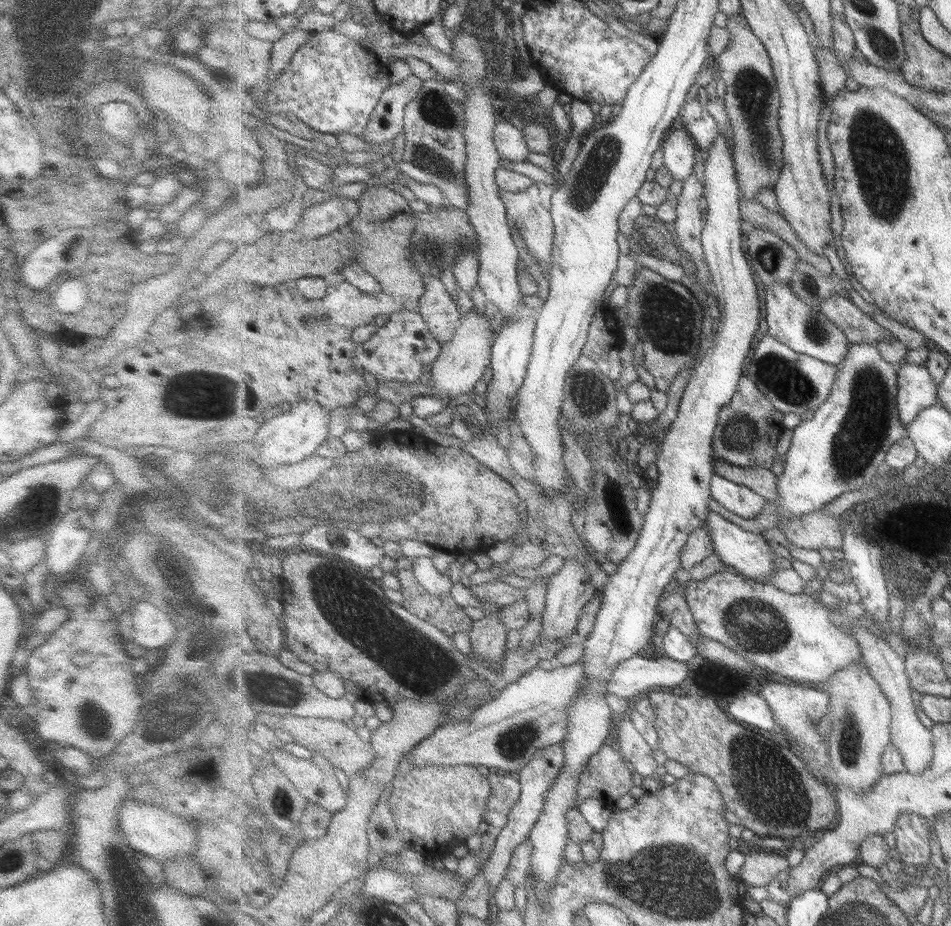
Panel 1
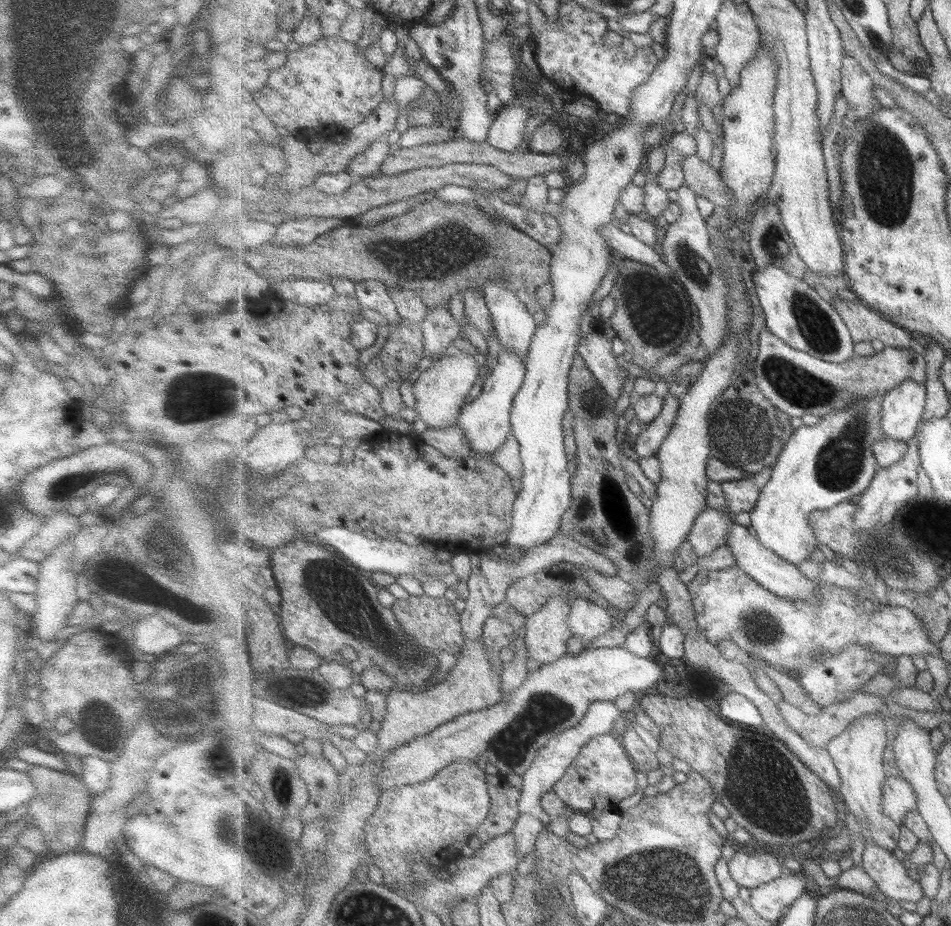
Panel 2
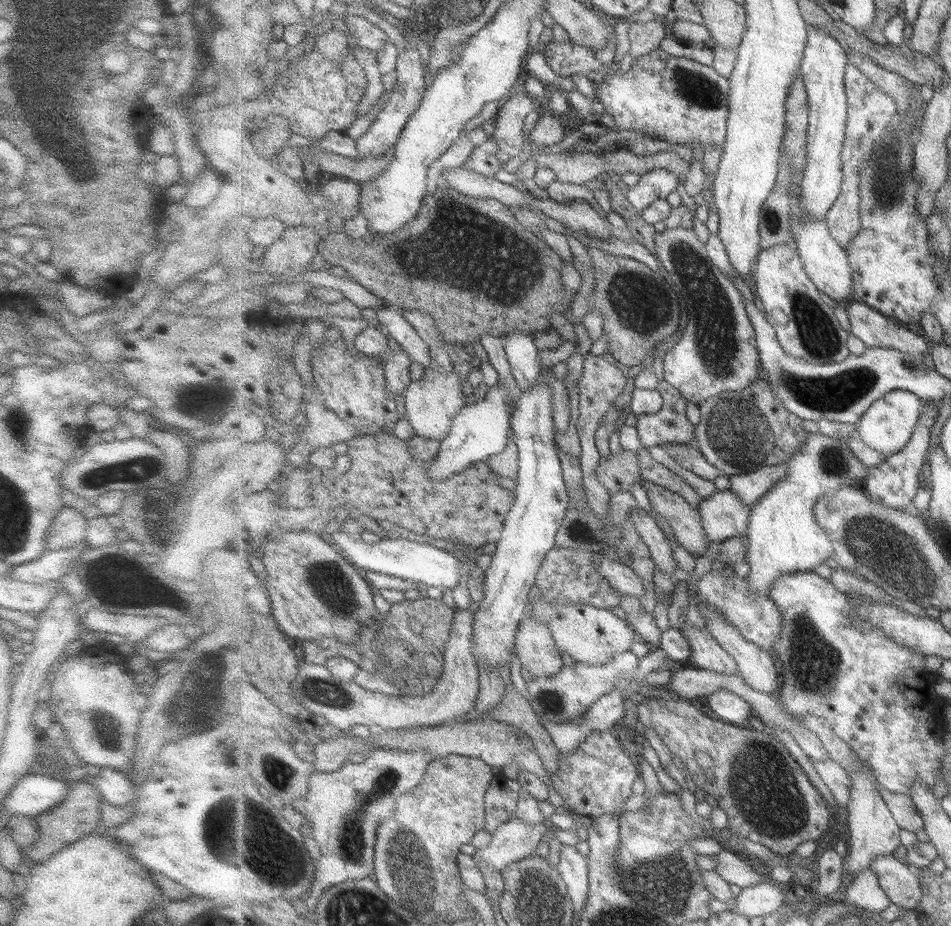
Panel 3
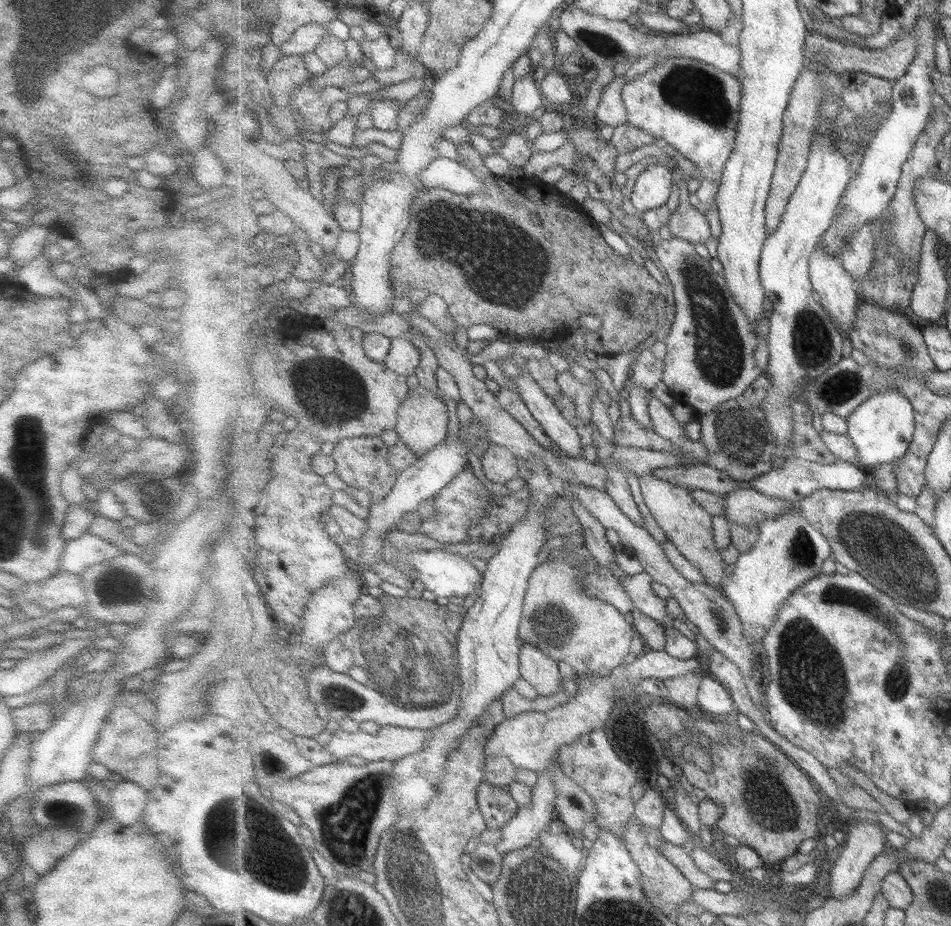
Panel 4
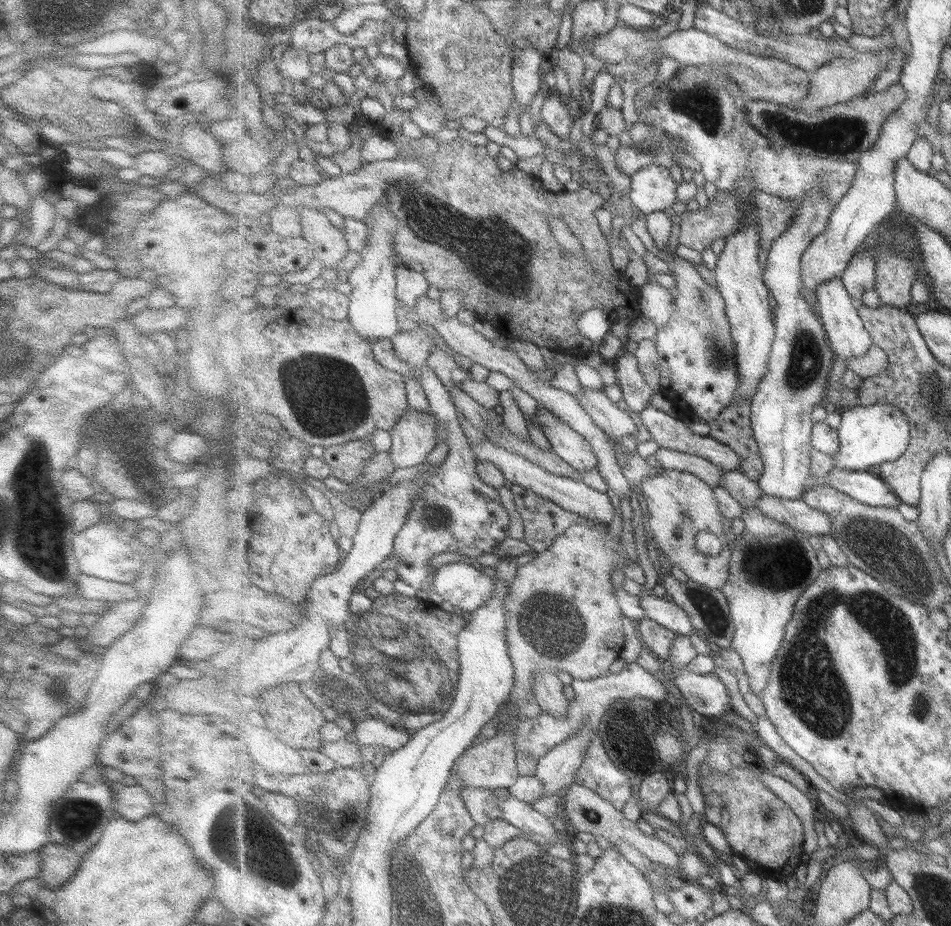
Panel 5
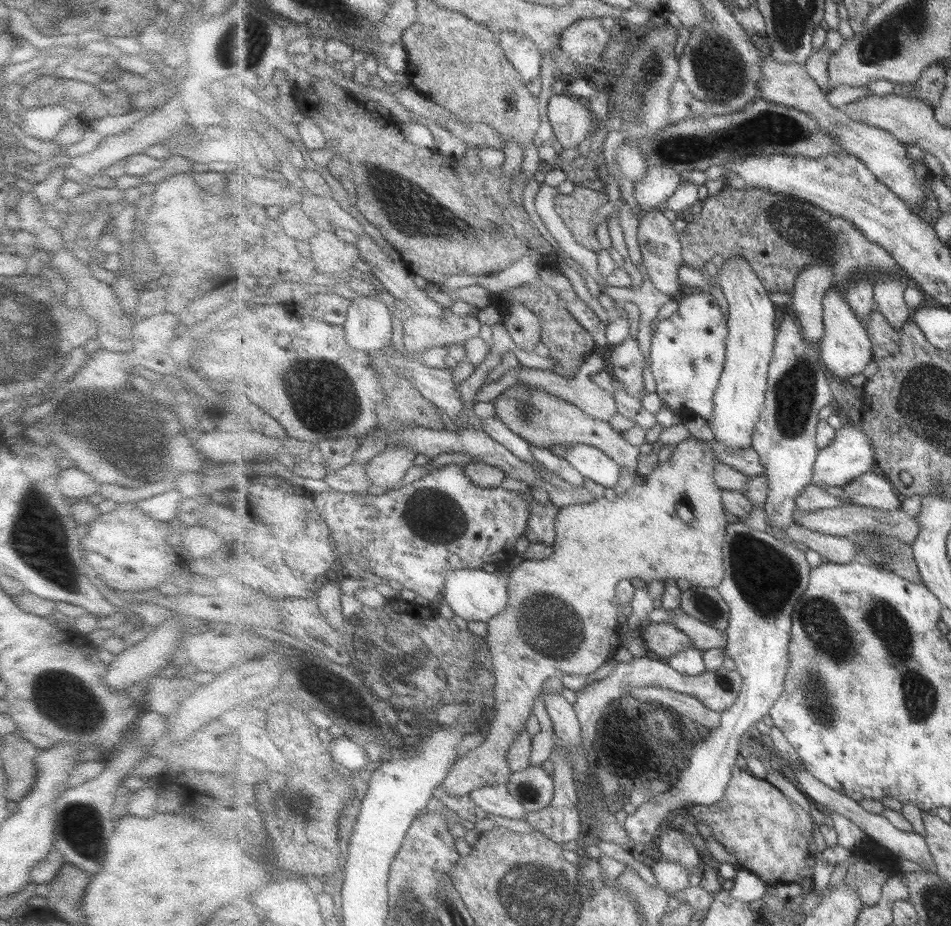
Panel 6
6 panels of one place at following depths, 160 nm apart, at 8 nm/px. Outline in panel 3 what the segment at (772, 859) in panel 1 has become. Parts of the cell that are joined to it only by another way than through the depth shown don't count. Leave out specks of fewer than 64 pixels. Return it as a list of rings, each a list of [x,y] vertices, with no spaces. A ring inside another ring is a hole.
[[[723,850],[719,855],[715,855],[717,871],[728,883],[735,884],[741,889],[759,884],[763,879],[769,879],[767,871],[761,872],[755,870],[749,861],[747,855],[745,858],[739,858],[737,851]]]

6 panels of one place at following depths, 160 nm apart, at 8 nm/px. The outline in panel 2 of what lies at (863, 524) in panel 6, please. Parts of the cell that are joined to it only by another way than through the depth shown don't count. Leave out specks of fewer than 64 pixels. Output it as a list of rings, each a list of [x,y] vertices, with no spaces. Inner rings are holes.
[[[707,507],[707,511],[705,511],[693,525],[692,531],[688,536],[688,542],[699,558],[711,554],[711,552],[717,550],[720,546],[726,545],[727,539],[729,538],[730,528],[735,523],[733,523],[731,516],[725,513],[725,511],[731,512],[731,510],[724,510],[720,512],[719,510],[713,510],[713,508]]]

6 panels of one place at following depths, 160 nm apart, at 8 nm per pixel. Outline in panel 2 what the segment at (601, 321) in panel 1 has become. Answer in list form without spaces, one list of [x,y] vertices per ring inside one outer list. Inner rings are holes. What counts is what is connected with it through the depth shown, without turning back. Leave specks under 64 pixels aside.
[[[596,321],[593,329],[582,339],[578,354],[585,360],[587,368],[599,380],[600,385],[616,400],[621,396],[629,374],[617,364],[613,344],[603,334],[603,325]]]

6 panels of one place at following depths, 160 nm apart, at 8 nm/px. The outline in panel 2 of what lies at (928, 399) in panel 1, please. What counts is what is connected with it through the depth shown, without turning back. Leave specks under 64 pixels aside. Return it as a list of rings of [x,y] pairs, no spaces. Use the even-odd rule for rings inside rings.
[[[905,380],[884,394],[881,428],[887,439],[907,442],[918,434],[928,400],[925,383]]]

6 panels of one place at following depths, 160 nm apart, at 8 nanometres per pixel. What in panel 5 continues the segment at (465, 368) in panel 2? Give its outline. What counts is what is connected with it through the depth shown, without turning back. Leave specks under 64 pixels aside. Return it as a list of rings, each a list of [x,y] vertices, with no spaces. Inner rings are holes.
[[[409,409],[393,427],[390,452],[396,468],[426,463],[429,452],[437,446],[438,429],[424,411]]]

